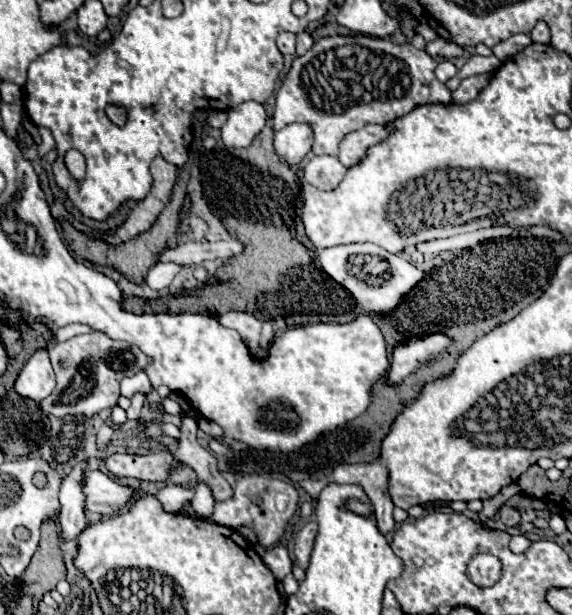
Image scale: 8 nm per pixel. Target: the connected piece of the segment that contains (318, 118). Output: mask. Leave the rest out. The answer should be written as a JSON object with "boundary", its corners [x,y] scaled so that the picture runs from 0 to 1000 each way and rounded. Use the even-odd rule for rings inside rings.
{"boundary":[[[635,55],[561,62],[533,91],[512,98],[484,153],[477,211],[505,198],[537,198],[551,215],[547,247],[554,254],[589,254],[589,237],[607,215],[642,202],[677,202],[733,169],[785,169],[788,146],[764,130],[760,111],[764,101],[719,72],[698,75],[684,65]],[[579,81],[586,85],[582,104]]]}

